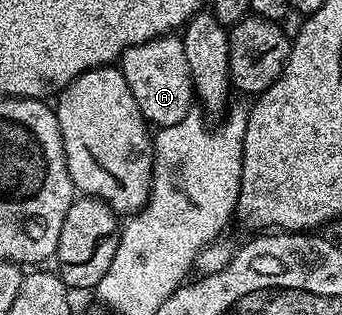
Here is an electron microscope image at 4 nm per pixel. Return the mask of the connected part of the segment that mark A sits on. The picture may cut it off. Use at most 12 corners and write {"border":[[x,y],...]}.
{"border":[[158,36],[125,50],[121,67],[148,125],[193,110],[185,46]]}

